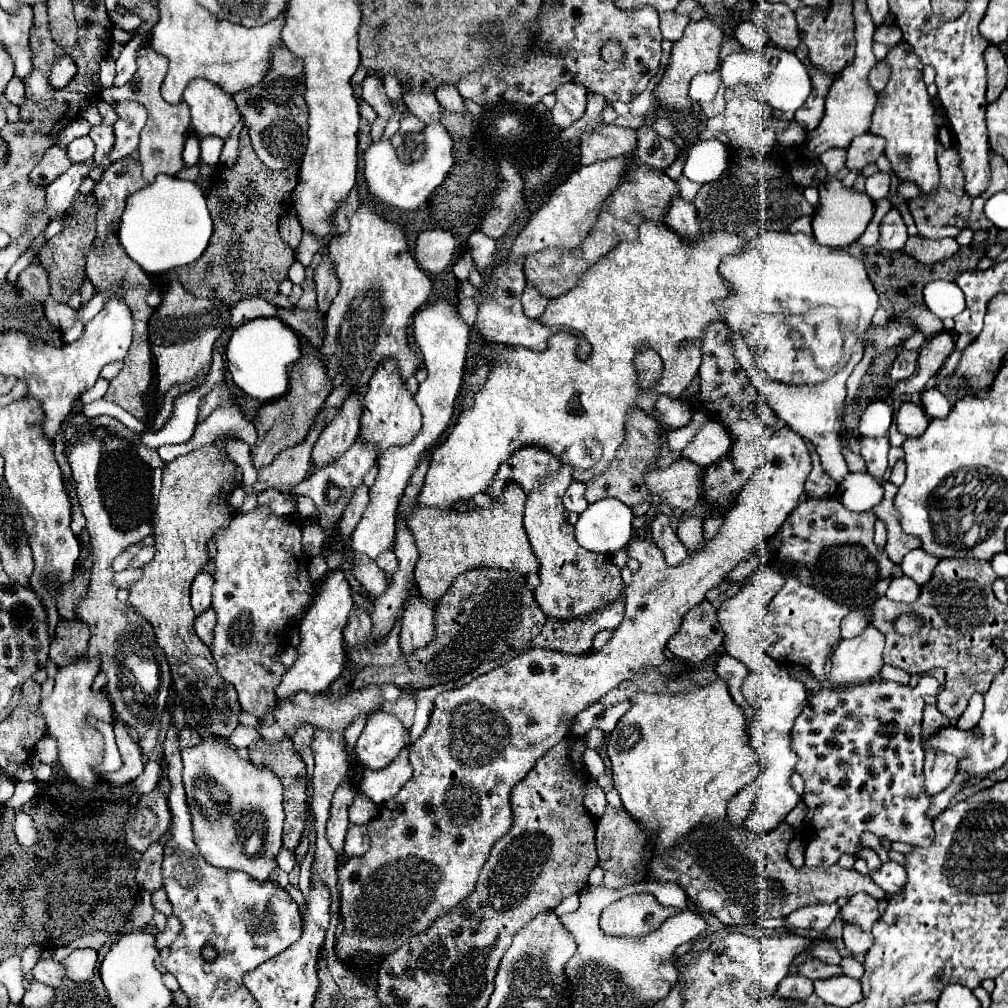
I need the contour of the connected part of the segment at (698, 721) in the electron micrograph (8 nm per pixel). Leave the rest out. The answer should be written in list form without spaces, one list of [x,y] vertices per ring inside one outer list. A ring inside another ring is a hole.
[[[719,677],[687,693],[635,693],[631,709],[619,719],[607,739],[607,755],[623,807],[647,829],[657,831],[655,853],[671,849],[695,825],[725,817],[727,801],[761,773],[761,757],[749,743],[743,709],[729,695],[727,679]]]

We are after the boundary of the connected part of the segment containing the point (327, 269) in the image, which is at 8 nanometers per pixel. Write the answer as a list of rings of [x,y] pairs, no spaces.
[[[327,251],[323,253],[323,261],[319,263],[319,267],[315,271],[315,289],[317,289],[319,311],[325,313],[339,289],[339,279],[335,275],[335,267],[333,267],[333,261],[329,259]]]

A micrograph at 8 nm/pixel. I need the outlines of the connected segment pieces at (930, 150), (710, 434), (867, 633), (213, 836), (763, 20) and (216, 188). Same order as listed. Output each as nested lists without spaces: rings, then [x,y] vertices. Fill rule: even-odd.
[[[907,41],[893,45],[885,57],[887,65],[891,67],[891,77],[887,87],[883,89],[883,97],[877,99],[871,133],[885,137],[887,141],[887,157],[893,165],[893,171],[899,179],[909,179],[917,183],[927,195],[929,191],[937,189],[939,185],[939,169],[935,161],[935,145],[937,145],[937,125],[933,121],[933,103],[927,93],[927,85],[921,79],[923,63],[913,53],[913,47]],[[901,155],[909,157],[909,163],[903,165],[899,161]]]
[[[707,421],[697,431],[693,441],[681,451],[681,457],[693,461],[699,467],[709,467],[719,457],[725,457],[731,449],[731,437],[727,429],[717,421]]]
[[[871,625],[853,639],[841,639],[831,657],[833,667],[827,677],[829,683],[833,687],[851,687],[879,679],[883,667],[883,645],[883,633]]]
[[[221,737],[201,739],[195,747],[181,749],[183,783],[193,815],[193,835],[205,861],[213,867],[245,871],[257,881],[269,879],[281,849],[283,831],[283,789],[269,767],[257,767],[243,759],[235,747]],[[251,837],[259,837],[261,847],[247,847]]]
[[[757,3],[751,11],[751,21],[757,23],[779,49],[795,51],[801,43],[795,15],[783,3]]]
[[[249,129],[241,131],[239,139],[239,159],[233,167],[217,167],[215,171],[225,171],[221,181],[211,183],[207,205],[213,217],[213,235],[203,257],[195,265],[183,269],[173,269],[163,281],[177,277],[185,291],[195,297],[221,299],[225,305],[233,307],[237,299],[243,299],[249,291],[267,289],[278,292],[279,282],[287,277],[289,267],[295,263],[295,251],[283,243],[279,235],[279,219],[291,209],[291,193],[297,185],[299,167],[291,165],[283,171],[267,169],[251,147]]]

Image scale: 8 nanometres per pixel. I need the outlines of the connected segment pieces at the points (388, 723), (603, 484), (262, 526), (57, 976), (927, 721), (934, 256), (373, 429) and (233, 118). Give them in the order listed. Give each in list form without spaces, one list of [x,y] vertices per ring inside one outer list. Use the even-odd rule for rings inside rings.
[[[375,711],[369,715],[367,725],[357,739],[357,759],[371,769],[387,767],[403,747],[407,747],[407,737],[411,735],[393,713]]]
[[[631,409],[627,413],[627,429],[625,429],[625,441],[623,445],[617,449],[615,459],[609,463],[607,471],[595,475],[591,481],[585,483],[585,499],[589,503],[605,499],[605,497],[615,497],[619,501],[623,501],[625,505],[633,507],[637,503],[647,503],[649,501],[649,493],[647,487],[643,483],[643,473],[645,467],[649,467],[649,463],[653,463],[655,455],[659,449],[659,435],[657,435],[657,421],[643,413],[641,409]]]
[[[253,509],[245,515],[233,515],[233,521],[227,529],[219,529],[213,535],[217,545],[215,555],[215,585],[213,585],[213,609],[217,609],[217,627],[215,627],[215,645],[213,659],[217,663],[217,673],[235,687],[239,695],[241,709],[261,717],[275,707],[275,687],[281,681],[285,667],[275,661],[277,653],[288,637],[288,627],[299,624],[303,613],[307,611],[313,585],[309,583],[307,563],[301,549],[301,529],[293,525],[287,517],[275,517],[267,509]]]
[[[41,959],[35,967],[33,967],[33,979],[41,981],[45,985],[51,987],[59,987],[59,983],[65,979],[65,971],[61,967],[61,963],[53,961],[53,959]]]
[[[925,705],[925,711],[923,711],[923,729],[925,733],[935,733],[935,729],[939,729],[939,725],[945,725],[947,719],[943,721],[943,713],[939,713],[937,707],[933,705]]]
[[[919,235],[909,237],[903,251],[913,255],[921,263],[935,263],[945,257],[953,257],[957,253],[959,245],[953,237],[945,239],[921,239]]]
[[[395,359],[381,361],[369,381],[369,389],[363,397],[363,417],[361,417],[361,439],[375,443],[377,451],[383,453],[391,445],[407,445],[421,429],[421,409],[407,389],[405,379],[401,377],[399,363]]]
[[[205,79],[191,81],[183,93],[183,101],[191,107],[191,125],[199,137],[217,135],[227,139],[241,119],[233,97]]]

